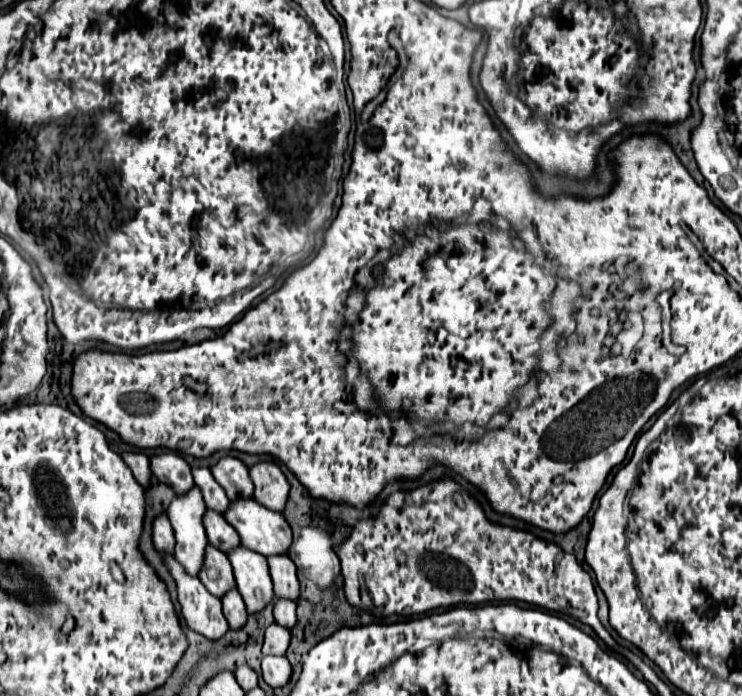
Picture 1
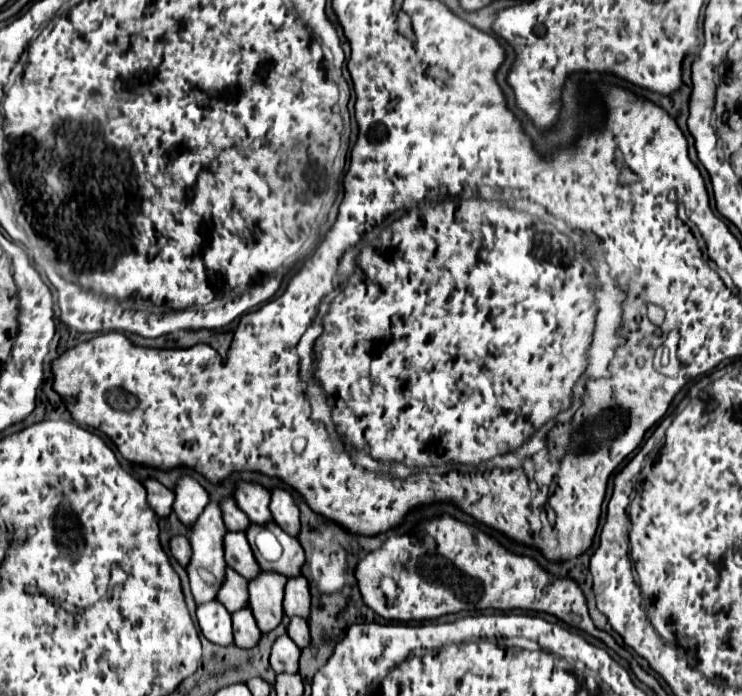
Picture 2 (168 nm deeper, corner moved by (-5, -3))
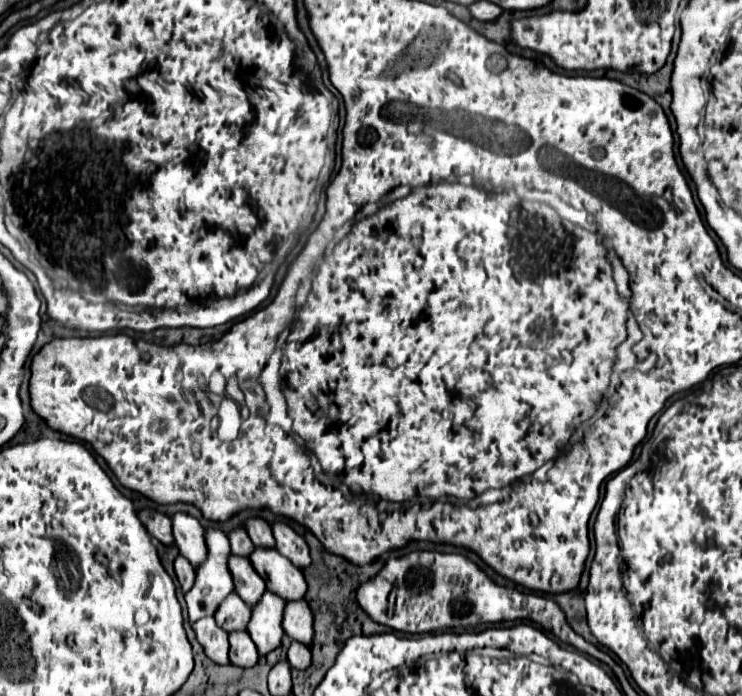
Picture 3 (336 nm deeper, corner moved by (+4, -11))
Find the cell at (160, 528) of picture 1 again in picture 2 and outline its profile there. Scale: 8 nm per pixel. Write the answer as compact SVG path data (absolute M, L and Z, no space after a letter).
M175 536L171 538L171 552L175 556L175 560L187 568L189 566L189 560L191 560L191 542L185 538L185 536Z

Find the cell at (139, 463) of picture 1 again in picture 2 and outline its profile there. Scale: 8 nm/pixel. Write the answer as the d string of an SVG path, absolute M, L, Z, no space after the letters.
M147 480L145 490L147 490L147 502L155 510L155 514L159 518L167 518L171 514L171 506L175 500L173 492L167 490L163 484L159 484L157 480Z

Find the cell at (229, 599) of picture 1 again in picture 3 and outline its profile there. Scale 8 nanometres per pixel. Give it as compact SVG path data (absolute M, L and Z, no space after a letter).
M230 632L230 662L234 666L254 666L258 662L258 650L254 648L254 642L250 640L248 632Z

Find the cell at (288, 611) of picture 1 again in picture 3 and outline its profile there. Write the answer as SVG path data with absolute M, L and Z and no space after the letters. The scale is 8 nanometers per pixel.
M292 640L290 648L288 648L288 662L292 668L298 668L298 670L304 670L310 666L310 648L306 644L300 644L296 640Z

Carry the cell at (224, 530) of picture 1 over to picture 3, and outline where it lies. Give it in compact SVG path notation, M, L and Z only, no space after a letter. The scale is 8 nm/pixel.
M232 554L230 560L228 560L228 568L230 568L230 574L234 578L234 590L236 590L236 594L248 606L254 606L260 600L260 596L264 594L264 590L266 590L264 580L256 574L256 570L252 568L252 564L250 564L248 558Z

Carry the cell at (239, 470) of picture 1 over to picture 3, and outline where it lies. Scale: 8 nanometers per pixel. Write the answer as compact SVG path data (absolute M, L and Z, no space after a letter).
M258 516L248 518L246 520L246 532L248 532L250 540L254 542L254 546L268 546L268 548L274 546L272 530L270 530L270 524L266 520L262 520Z

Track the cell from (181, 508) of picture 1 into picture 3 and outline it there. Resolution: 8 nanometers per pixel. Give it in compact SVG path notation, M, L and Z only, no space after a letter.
M206 528L204 532L204 540L206 540L206 548L208 548L208 556L206 560L196 568L196 582L190 588L190 592L186 592L186 604L188 604L188 616L190 622L196 622L204 616L212 616L218 608L218 604L234 590L232 584L232 576L228 572L226 560L230 556L230 544L226 534L220 528Z

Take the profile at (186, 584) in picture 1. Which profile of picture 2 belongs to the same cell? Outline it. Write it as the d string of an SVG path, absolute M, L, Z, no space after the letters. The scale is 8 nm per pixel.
M217 600L197 606L197 620L203 636L219 646L233 644L233 630L231 630L231 614L223 604Z

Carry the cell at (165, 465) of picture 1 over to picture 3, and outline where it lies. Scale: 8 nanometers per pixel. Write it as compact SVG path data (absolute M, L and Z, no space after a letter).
M176 512L172 516L172 532L180 554L186 556L192 566L198 566L206 558L204 528L200 526L200 522L190 514Z

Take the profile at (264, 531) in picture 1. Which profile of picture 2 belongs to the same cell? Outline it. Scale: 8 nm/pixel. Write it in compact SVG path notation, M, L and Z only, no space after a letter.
M275 522L265 524L265 528L271 530L271 532L277 536L277 540L281 542L281 546L283 546L283 556L281 556L277 562L267 562L267 560L259 554L257 546L255 546L255 536L257 536L257 532L259 532L259 526L257 526L257 524L251 524L251 528L247 530L247 538L249 538L249 542L251 542L251 548L253 548L253 552L255 552L255 558L257 558L259 566L261 566L261 570L265 570L265 572L279 572L279 574L283 574L283 576L287 576L287 578L299 576L299 574L301 574L301 568L303 568L303 564L305 564L305 554L303 554L303 548L301 548L299 540L297 540L297 538L291 538L289 534L285 534Z

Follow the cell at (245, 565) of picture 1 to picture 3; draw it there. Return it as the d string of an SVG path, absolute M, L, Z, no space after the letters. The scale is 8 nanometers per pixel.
M264 592L264 596L252 606L252 618L248 624L248 634L254 640L260 654L268 654L270 650L280 646L282 640L282 610L284 600L274 596L274 592Z

